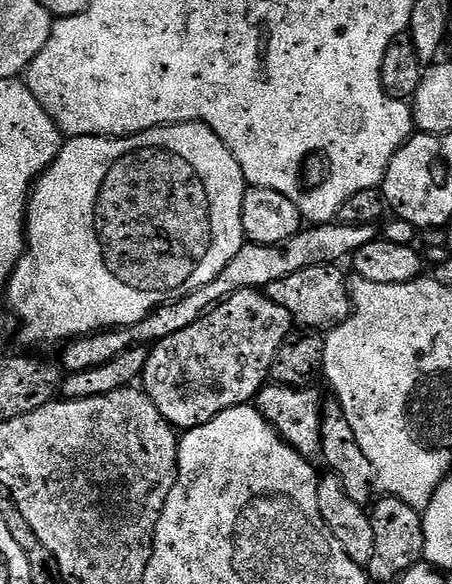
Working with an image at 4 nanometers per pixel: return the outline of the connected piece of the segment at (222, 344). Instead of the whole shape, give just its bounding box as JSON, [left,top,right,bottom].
[143,288,295,430]

